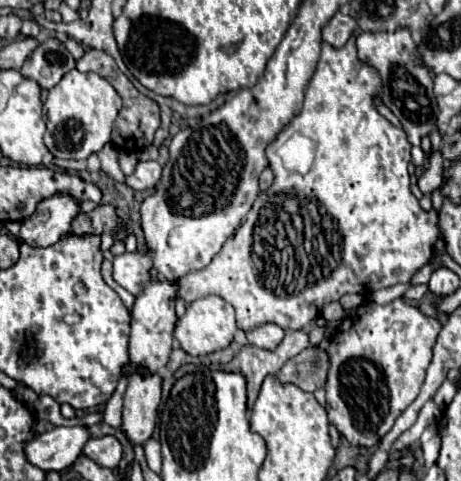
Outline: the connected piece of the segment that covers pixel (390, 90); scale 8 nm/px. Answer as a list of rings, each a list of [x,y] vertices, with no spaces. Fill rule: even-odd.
[[[407,27],[397,29],[393,33],[387,32],[363,32],[357,36],[357,51],[359,57],[371,67],[375,67],[383,79],[381,99],[385,107],[389,107],[403,123],[403,131],[409,137],[409,143],[419,147],[421,137],[429,135],[435,129],[437,123],[437,99],[433,95],[433,77],[431,73],[419,65],[419,59],[415,55],[415,43],[411,39],[411,33]]]

